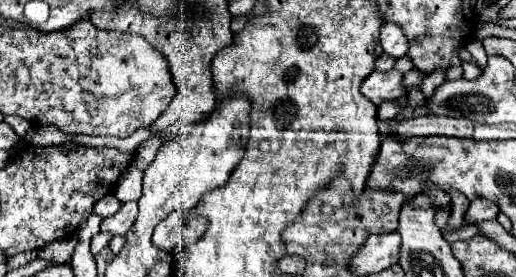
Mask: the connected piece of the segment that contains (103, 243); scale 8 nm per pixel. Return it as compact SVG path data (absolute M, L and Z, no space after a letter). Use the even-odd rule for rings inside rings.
M99 233L99 235L95 235L95 237L93 237L93 241L91 241L91 253L93 253L93 255L97 255L103 247L107 247L107 245L109 245L111 237L113 237L113 233Z

